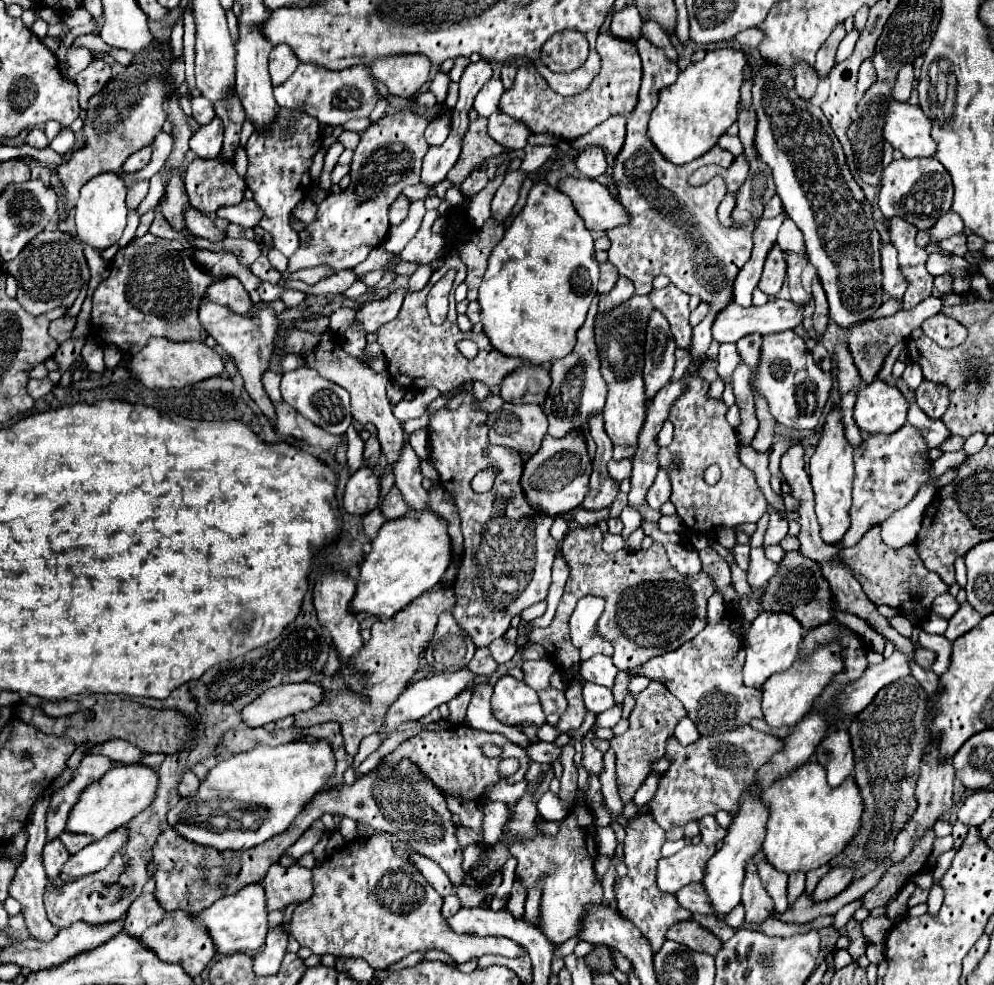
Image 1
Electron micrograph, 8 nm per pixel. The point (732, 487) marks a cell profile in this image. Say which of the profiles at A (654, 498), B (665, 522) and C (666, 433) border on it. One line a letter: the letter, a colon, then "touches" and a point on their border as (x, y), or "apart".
A: touches (669, 480)
B: touches (681, 520)
C: touches (673, 434)

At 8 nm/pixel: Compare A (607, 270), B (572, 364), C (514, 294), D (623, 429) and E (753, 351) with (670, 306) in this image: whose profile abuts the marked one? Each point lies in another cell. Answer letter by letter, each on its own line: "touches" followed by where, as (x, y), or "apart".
A: apart
B: apart
C: apart
D: touches (651, 301)
E: apart

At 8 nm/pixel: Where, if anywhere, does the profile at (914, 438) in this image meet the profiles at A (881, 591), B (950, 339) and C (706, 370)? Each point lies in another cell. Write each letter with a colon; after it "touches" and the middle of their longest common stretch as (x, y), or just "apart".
A: touches (862, 536)
B: apart
C: apart

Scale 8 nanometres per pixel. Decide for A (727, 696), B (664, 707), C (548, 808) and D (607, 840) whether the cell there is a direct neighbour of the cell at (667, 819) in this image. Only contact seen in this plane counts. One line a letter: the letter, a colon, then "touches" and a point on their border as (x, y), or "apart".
A: touches (725, 730)
B: touches (665, 744)
C: apart
D: apart

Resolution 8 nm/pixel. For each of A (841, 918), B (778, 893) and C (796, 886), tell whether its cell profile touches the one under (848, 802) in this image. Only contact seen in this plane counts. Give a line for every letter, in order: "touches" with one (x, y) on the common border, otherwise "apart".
A: apart
B: touches (775, 867)
C: touches (797, 871)

